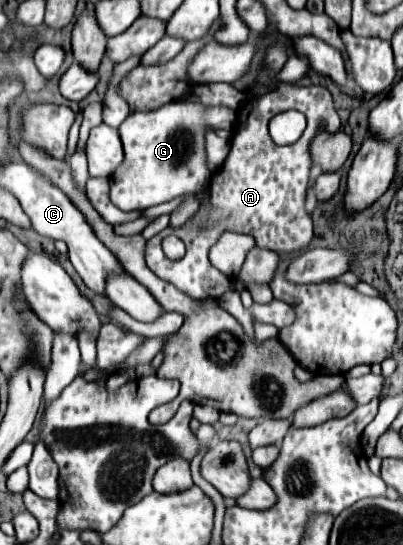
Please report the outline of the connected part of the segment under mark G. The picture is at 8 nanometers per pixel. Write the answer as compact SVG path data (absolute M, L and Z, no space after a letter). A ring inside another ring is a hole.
M170 101L170 105L162 105L162 109L130 113L118 127L124 145L124 161L110 177L110 201L122 211L132 211L158 205L154 195L182 197L198 193L210 179L204 151L206 129L232 129L234 119L234 109L206 109L198 103L184 101Z

